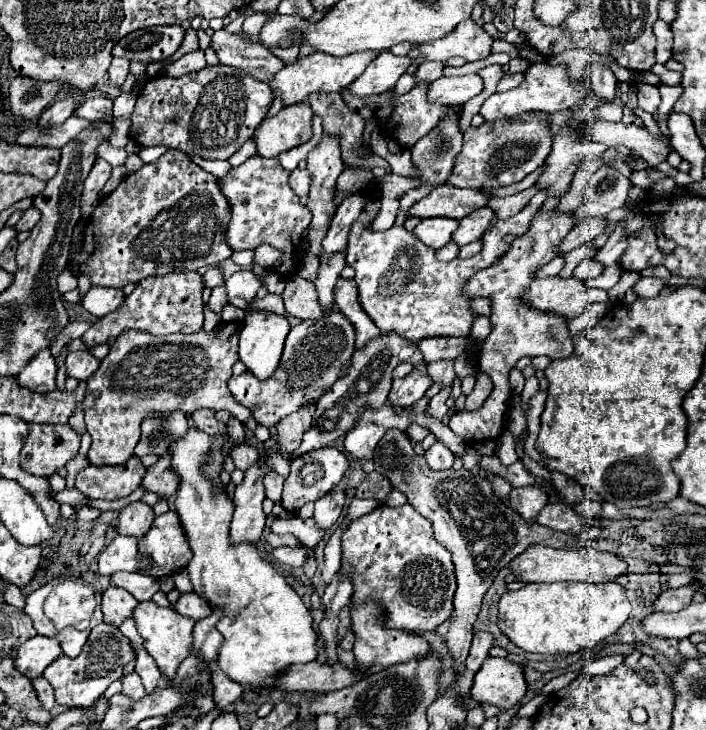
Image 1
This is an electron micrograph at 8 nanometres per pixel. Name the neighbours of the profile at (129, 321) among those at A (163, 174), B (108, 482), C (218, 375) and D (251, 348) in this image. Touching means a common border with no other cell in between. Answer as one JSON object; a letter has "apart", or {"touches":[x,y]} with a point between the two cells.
{"A":{"touches":[167,273]},"B":"apart","C":{"touches":[157,335]},"D":"apart"}

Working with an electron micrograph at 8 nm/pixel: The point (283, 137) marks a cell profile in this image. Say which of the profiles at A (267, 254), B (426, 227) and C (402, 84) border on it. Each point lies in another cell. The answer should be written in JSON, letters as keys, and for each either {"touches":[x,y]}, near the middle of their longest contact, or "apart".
{"A":"apart","B":"apart","C":"apart"}

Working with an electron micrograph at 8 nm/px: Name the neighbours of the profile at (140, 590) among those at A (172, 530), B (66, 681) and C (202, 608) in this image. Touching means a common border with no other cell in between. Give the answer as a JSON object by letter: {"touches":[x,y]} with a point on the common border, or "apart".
{"A":{"touches":[148,575]},"B":"apart","C":"apart"}

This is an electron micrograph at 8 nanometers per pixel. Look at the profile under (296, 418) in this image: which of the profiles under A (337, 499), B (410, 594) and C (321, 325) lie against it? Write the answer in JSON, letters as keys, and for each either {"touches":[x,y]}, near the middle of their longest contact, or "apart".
{"A":"apart","B":"apart","C":{"touches":[295,411]}}

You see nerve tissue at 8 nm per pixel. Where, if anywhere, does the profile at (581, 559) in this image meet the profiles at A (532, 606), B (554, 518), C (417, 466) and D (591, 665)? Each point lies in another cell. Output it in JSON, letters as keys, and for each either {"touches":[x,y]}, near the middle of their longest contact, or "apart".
{"A":{"touches":[571,581]},"B":"apart","C":{"touches":[544,545]},"D":"apart"}

